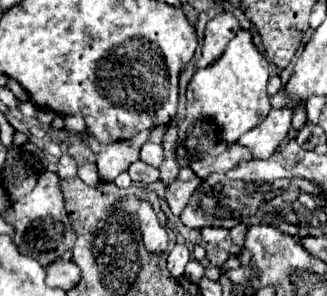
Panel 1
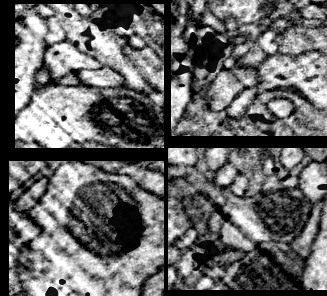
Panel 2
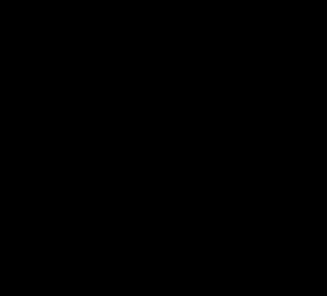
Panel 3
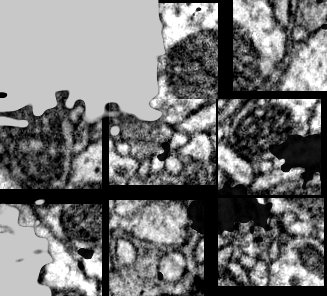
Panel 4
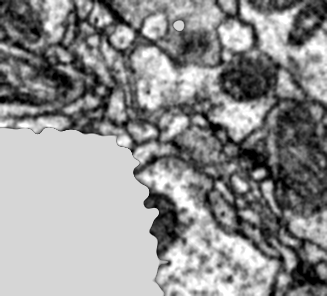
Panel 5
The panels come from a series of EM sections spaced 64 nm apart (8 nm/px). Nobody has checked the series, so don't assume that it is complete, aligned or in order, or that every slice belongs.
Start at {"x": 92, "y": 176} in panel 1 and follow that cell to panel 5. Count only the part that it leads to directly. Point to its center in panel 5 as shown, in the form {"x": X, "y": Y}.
{"x": 179, "y": 125}

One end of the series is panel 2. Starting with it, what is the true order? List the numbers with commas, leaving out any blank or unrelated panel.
2, 4, 5, 1

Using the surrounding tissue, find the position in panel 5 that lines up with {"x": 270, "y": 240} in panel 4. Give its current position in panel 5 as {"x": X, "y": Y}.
{"x": 69, "y": 39}

